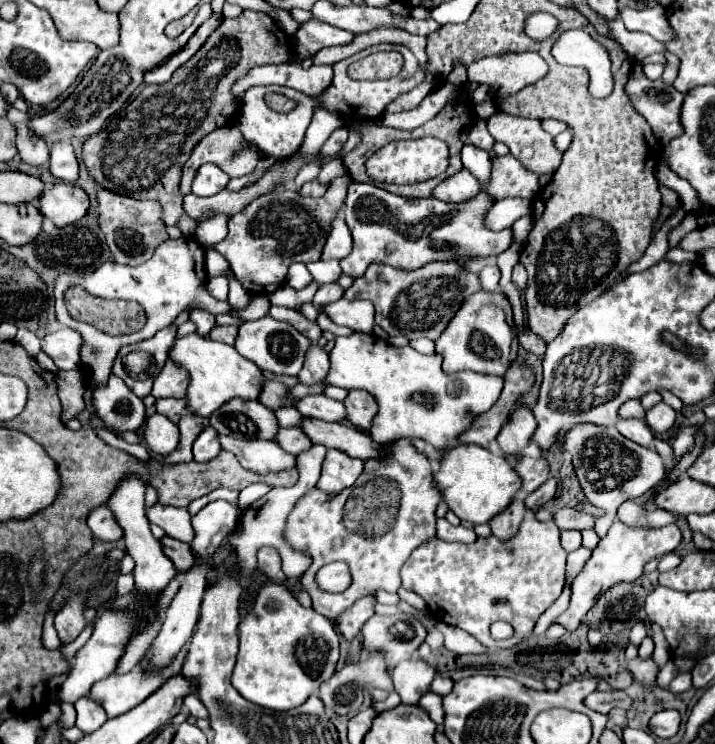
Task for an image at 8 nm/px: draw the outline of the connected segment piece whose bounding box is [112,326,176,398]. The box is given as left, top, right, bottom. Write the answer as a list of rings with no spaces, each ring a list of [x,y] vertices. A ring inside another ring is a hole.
[[[170,326],[148,340],[124,346],[114,360],[112,372],[122,378],[138,398],[148,396],[154,378],[160,374],[170,348],[174,346],[174,340],[176,326]]]

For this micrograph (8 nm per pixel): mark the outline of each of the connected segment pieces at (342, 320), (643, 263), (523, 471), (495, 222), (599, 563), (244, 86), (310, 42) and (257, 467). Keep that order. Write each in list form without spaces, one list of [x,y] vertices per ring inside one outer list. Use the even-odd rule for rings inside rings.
[[[340,298],[332,304],[326,304],[324,310],[336,324],[348,326],[354,332],[372,332],[374,328],[374,306],[368,300]]]
[[[678,210],[672,218],[668,218],[664,224],[662,224],[662,228],[654,234],[654,238],[652,238],[652,242],[650,242],[650,246],[646,248],[646,252],[642,254],[642,258],[640,260],[636,260],[636,262],[632,262],[630,266],[628,266],[628,270],[626,270],[626,276],[628,274],[632,274],[632,272],[638,272],[638,270],[644,270],[644,268],[648,268],[648,266],[652,266],[652,264],[656,264],[656,262],[660,262],[664,256],[666,256],[666,252],[670,250],[670,246],[668,246],[668,240],[666,240],[666,232],[672,228],[672,226],[676,226],[676,222],[680,222],[680,218],[682,218],[682,210]]]
[[[524,456],[524,458],[520,458],[520,464],[516,466],[516,472],[520,472],[520,478],[524,480],[522,490],[526,494],[530,494],[548,480],[550,468],[548,468],[546,458],[528,458],[528,456]]]
[[[502,198],[496,200],[494,206],[488,210],[486,218],[484,218],[484,226],[488,226],[490,230],[498,232],[504,228],[510,228],[518,218],[530,214],[530,200],[524,198]]]
[[[614,520],[614,524],[610,526],[608,534],[594,548],[592,558],[588,560],[584,570],[574,578],[570,606],[568,606],[566,612],[562,612],[556,618],[556,624],[564,626],[566,630],[576,630],[576,626],[580,626],[582,618],[586,616],[586,612],[594,606],[598,594],[604,594],[604,590],[608,590],[616,582],[632,582],[636,578],[640,578],[642,572],[644,572],[646,562],[674,552],[680,546],[680,542],[682,542],[682,534],[680,534],[678,526],[632,528],[632,526],[626,526],[620,520]]]
[[[296,56],[292,64],[270,64],[270,66],[258,66],[248,72],[248,76],[240,78],[234,86],[234,94],[242,94],[248,90],[248,86],[268,86],[268,84],[278,84],[278,86],[288,86],[294,88],[310,98],[320,98],[324,90],[332,84],[334,70],[332,66],[310,66],[304,70],[300,66],[300,58]]]
[[[318,20],[304,22],[300,30],[294,36],[294,50],[302,60],[315,55],[320,48],[326,46],[342,46],[350,44],[354,40],[354,34],[348,30],[334,28],[330,24],[322,24]]]
[[[220,436],[220,444],[224,450],[230,450],[246,470],[258,474],[296,468],[296,456],[282,450],[278,442],[244,442],[232,436]]]

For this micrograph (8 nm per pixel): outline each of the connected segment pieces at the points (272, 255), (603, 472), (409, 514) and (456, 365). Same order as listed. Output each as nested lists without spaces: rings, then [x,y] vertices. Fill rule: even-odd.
[[[348,176],[335,178],[329,183],[326,194],[320,198],[304,198],[296,190],[274,190],[264,194],[228,220],[228,236],[214,244],[214,250],[228,260],[234,276],[248,294],[268,296],[274,292],[274,286],[284,284],[288,266],[292,262],[306,264],[320,260],[332,222],[338,210],[344,206],[348,184]]]
[[[576,424],[564,434],[564,450],[570,450],[576,478],[588,502],[614,514],[622,502],[642,498],[664,478],[664,462],[652,448],[638,446],[624,438],[616,428],[602,428],[596,424]]]
[[[408,438],[396,440],[396,446],[392,448],[392,454],[388,454],[388,458],[384,458],[380,462],[368,460],[364,464],[364,474],[360,474],[360,478],[356,480],[356,486],[352,486],[352,496],[344,506],[342,506],[342,494],[336,498],[328,498],[318,488],[310,490],[288,516],[286,538],[298,550],[312,554],[314,562],[300,582],[308,590],[316,612],[334,620],[342,614],[342,610],[352,606],[352,602],[364,594],[370,594],[376,590],[396,592],[400,588],[402,564],[408,560],[412,550],[416,550],[416,546],[420,546],[420,542],[426,542],[428,538],[436,536],[436,514],[434,512],[440,502],[442,502],[442,494],[436,488],[430,460],[424,454],[416,454],[416,450],[412,450]],[[336,560],[344,560],[350,566],[350,574],[352,574],[352,584],[340,594],[326,592],[326,590],[318,588],[318,584],[316,584],[316,572],[320,570],[320,566],[324,566],[328,562],[336,562]]]
[[[476,292],[456,312],[456,318],[446,326],[444,334],[436,340],[436,352],[444,358],[442,370],[452,374],[458,370],[472,370],[480,374],[504,376],[510,366],[510,342],[514,338],[514,318],[510,302],[504,294]]]

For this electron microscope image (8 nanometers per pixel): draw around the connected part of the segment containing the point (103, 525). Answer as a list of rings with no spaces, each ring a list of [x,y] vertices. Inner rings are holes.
[[[100,506],[100,508],[92,510],[88,516],[88,526],[92,528],[94,536],[104,542],[118,542],[124,536],[122,528],[118,526],[118,522],[116,522],[112,510],[108,510],[108,506]]]

